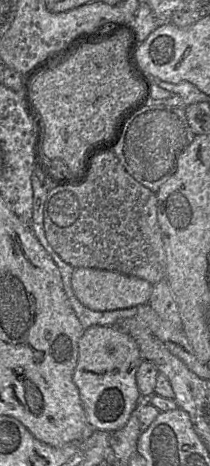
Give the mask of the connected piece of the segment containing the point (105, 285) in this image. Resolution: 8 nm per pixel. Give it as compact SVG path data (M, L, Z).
M80 267L73 270L72 288L78 300L85 307L94 311L109 311L148 303L152 284L144 279L115 271Z

